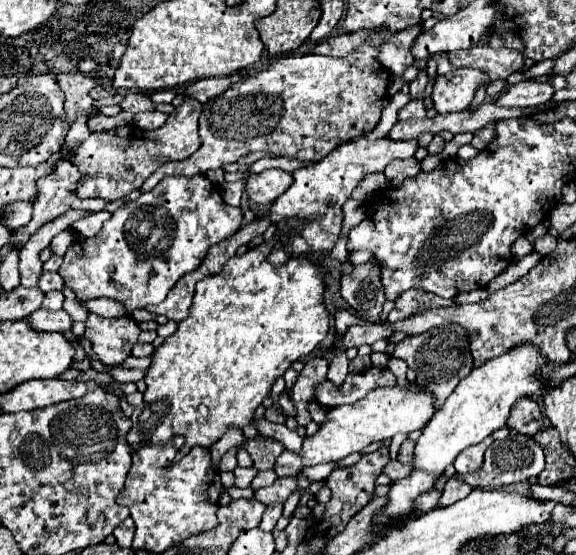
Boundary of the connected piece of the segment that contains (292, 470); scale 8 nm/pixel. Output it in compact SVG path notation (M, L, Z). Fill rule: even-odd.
M394 385L394 387L372 389L366 397L362 397L352 405L330 407L326 413L326 421L318 427L318 431L314 435L304 437L302 451L300 453L292 453L288 449L282 451L282 455L274 463L274 471L278 477L296 477L306 467L340 461L346 455L354 451L362 451L372 443L392 439L396 433L412 433L416 429L424 429L424 425L434 415L432 403L434 399L430 393L420 393L414 387L406 391Z

